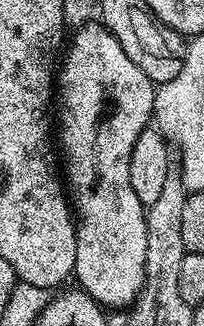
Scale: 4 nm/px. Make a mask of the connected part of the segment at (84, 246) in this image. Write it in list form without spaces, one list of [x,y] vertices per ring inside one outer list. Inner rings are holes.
[[[90,22],[84,24],[83,27],[76,29],[72,33],[73,36],[73,45],[68,48],[64,53],[63,59],[59,64],[59,104],[61,100],[61,144],[59,140],[59,148],[65,151],[65,164],[63,160],[63,172],[67,177],[67,188],[71,193],[71,204],[75,209],[76,216],[76,226],[77,226],[77,249],[75,250],[75,266],[73,267],[73,276],[75,280],[78,280],[80,291],[86,292],[88,296],[96,300],[98,304],[104,306],[109,310],[125,310],[130,307],[136,301],[137,297],[141,295],[141,287],[145,285],[145,263],[147,262],[147,222],[145,221],[145,214],[147,211],[146,205],[143,205],[139,202],[139,198],[135,198],[135,190],[131,187],[131,150],[135,146],[135,138],[139,138],[139,134],[143,134],[143,130],[147,127],[150,127],[151,121],[153,120],[153,93],[155,91],[155,85],[152,81],[150,81],[145,74],[143,74],[142,70],[139,70],[139,67],[135,66],[135,63],[131,62],[130,58],[127,58],[126,51],[119,44],[119,39],[115,38],[114,34],[112,34],[111,30],[105,28],[105,26],[101,22]]]

